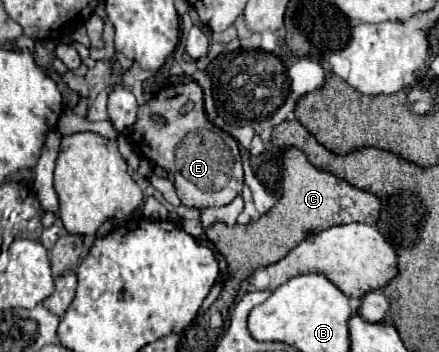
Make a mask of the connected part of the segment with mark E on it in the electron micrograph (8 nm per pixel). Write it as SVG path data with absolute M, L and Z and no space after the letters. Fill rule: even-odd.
M195 81L183 83L183 85L169 85L163 87L151 101L139 107L139 115L135 125L129 129L129 141L153 163L157 163L161 169L169 169L169 173L177 179L177 193L185 207L219 207L231 203L243 189L243 161L239 143L219 127L215 127L203 107L203 91ZM161 113L167 119L167 125L157 125L151 115Z

